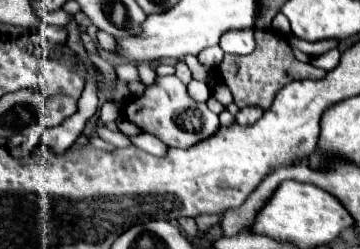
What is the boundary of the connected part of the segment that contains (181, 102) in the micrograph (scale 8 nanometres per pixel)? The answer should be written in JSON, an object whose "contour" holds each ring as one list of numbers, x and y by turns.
{"contour":[[157,76,151,86,147,86,145,96,129,98,125,104,125,116,137,124,143,132,155,134,167,146,191,148,215,134,219,130,219,116,213,114,205,102,195,102,187,94,187,86,177,76]]}

